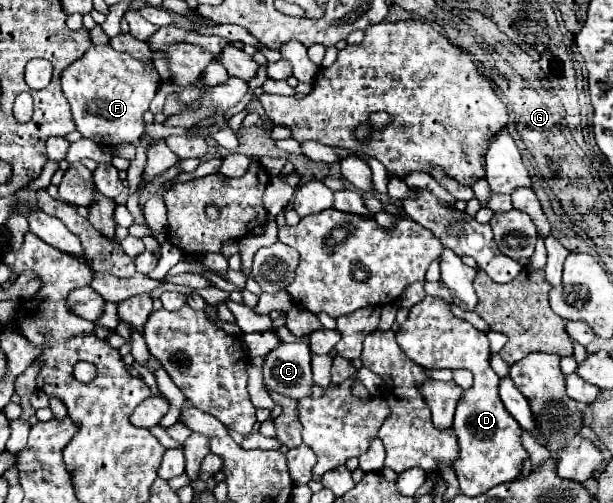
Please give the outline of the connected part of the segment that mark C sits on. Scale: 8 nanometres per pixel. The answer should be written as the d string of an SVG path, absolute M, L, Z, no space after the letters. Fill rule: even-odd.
M303 341L279 343L263 365L263 383L269 391L303 399L311 395L311 349Z

